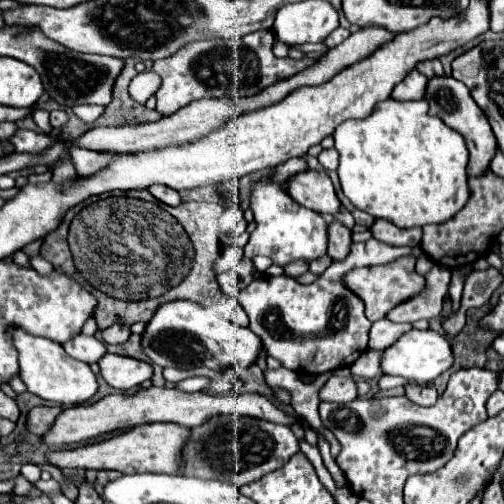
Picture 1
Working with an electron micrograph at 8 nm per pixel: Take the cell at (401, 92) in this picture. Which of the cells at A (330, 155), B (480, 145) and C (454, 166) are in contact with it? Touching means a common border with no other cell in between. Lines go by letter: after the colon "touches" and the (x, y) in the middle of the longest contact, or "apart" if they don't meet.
A: apart
B: touches (425, 88)
C: touches (405, 100)

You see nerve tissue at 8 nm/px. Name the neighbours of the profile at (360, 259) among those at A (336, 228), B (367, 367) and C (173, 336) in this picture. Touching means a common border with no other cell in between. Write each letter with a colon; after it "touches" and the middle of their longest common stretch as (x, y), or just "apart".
A: touches (345, 256)
B: touches (357, 358)
C: touches (259, 339)

